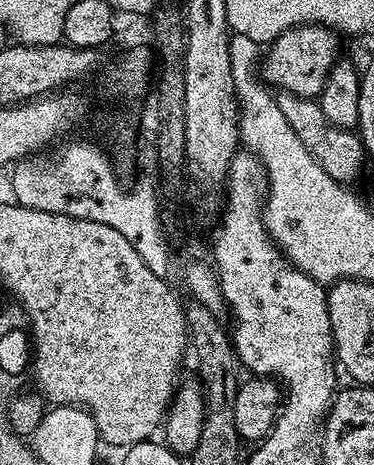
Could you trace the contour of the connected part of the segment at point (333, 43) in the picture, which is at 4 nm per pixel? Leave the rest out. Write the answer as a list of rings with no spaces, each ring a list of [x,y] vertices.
[[[305,23],[301,27],[284,31],[279,38],[268,44],[259,63],[260,78],[270,88],[298,95],[301,99],[317,99],[325,80],[329,78],[329,71],[339,58],[336,37],[334,28],[320,23]]]

